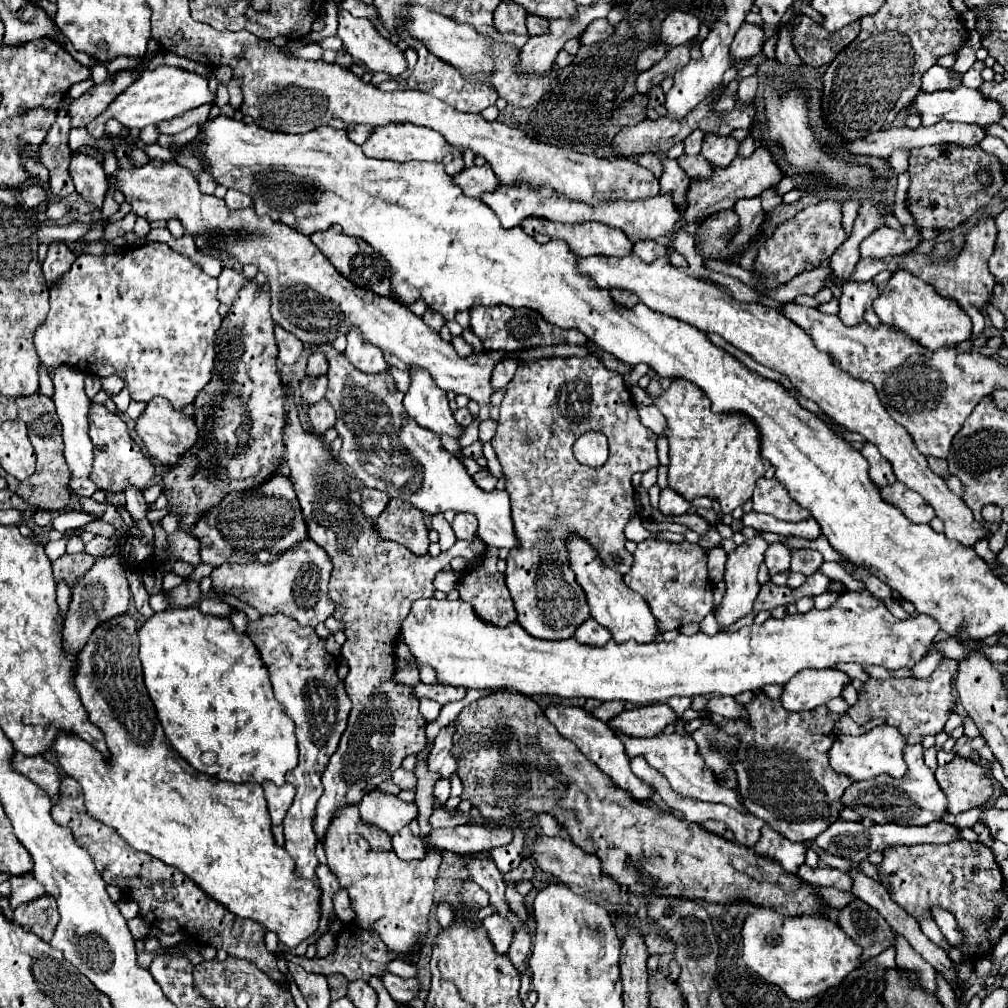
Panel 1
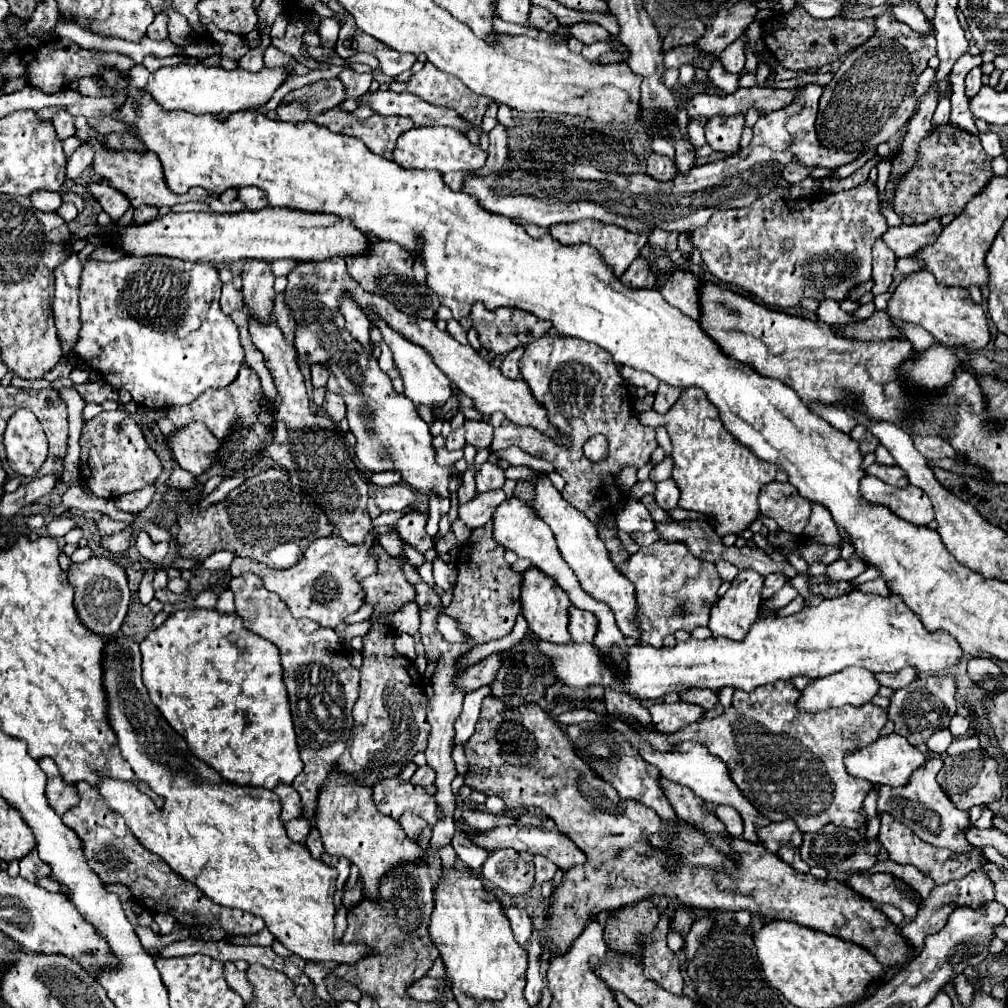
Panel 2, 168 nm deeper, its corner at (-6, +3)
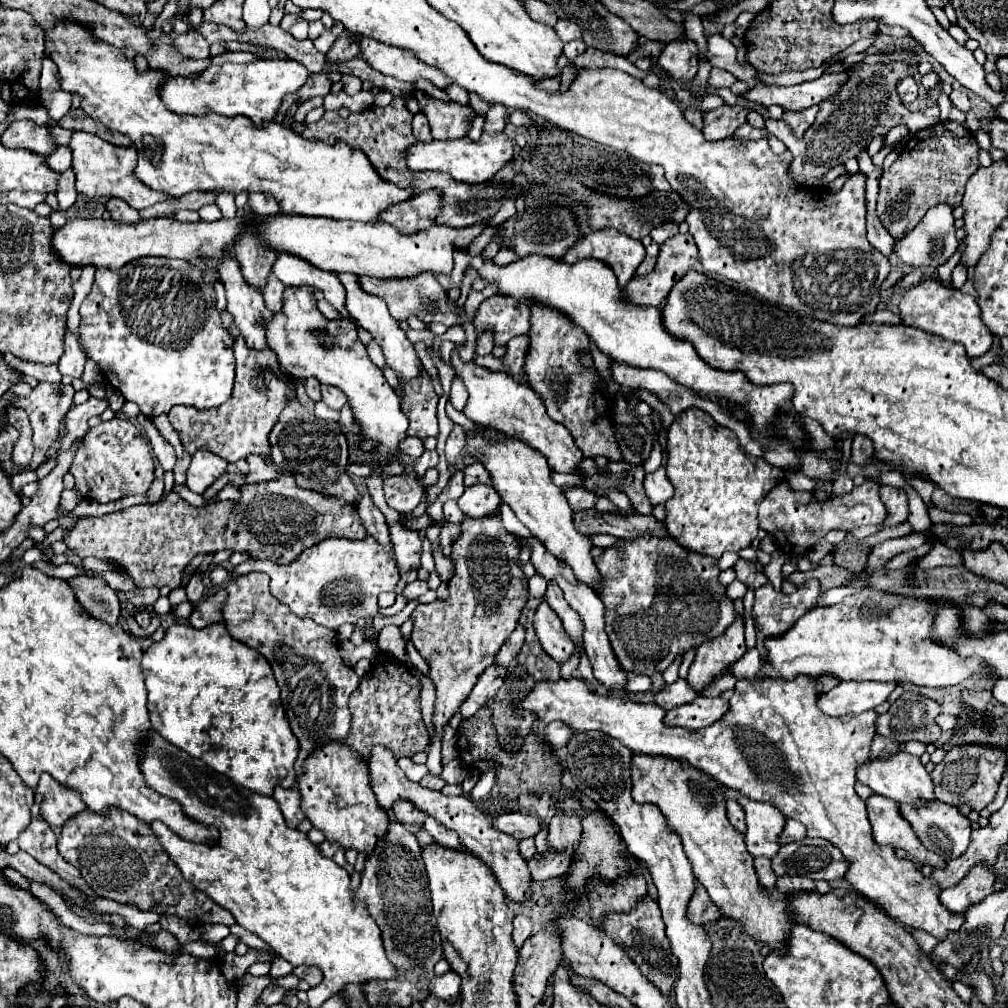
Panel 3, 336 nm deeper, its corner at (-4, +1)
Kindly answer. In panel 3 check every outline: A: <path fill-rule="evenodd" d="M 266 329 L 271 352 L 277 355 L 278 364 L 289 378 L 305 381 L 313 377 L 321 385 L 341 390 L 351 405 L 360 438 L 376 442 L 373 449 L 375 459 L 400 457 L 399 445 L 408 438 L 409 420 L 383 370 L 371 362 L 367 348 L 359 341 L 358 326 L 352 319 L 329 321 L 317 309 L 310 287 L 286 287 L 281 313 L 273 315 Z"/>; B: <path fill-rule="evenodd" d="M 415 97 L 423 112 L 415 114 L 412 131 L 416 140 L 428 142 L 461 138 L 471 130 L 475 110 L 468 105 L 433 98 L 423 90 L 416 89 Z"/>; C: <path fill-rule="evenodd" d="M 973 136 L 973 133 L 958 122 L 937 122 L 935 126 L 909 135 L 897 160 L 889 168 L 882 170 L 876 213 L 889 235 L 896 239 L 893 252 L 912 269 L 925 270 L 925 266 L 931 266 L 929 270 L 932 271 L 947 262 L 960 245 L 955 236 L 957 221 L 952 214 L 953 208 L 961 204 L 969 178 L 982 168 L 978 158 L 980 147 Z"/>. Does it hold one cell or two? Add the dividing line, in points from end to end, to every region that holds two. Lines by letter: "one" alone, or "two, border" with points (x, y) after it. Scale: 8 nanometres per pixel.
A: one
B: two, border (423, 111), (429, 125), (432, 138)
C: two, border (952, 208), (946, 203), (933, 205), (909, 231), (896, 239)

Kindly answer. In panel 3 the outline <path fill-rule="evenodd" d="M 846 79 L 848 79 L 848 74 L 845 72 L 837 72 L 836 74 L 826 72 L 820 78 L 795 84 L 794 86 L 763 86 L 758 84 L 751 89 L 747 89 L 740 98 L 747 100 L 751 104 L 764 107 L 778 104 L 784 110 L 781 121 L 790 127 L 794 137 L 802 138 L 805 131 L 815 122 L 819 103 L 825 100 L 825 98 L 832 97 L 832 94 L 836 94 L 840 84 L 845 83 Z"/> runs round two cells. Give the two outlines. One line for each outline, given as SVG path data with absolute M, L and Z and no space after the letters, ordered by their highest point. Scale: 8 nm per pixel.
M826 72L820 78L795 84L794 86L763 86L758 84L751 89L747 89L740 98L747 100L751 104L764 107L771 106L771 104L778 104L784 111L805 110L805 108L818 106L825 98L832 97L832 94L836 94L840 88L840 84L845 83L846 79L848 79L848 74L845 72L837 72L836 74Z
M817 106L805 108L805 110L784 111L781 121L785 122L785 125L790 127L794 137L802 138L805 131L812 126L813 122L815 122L817 113Z

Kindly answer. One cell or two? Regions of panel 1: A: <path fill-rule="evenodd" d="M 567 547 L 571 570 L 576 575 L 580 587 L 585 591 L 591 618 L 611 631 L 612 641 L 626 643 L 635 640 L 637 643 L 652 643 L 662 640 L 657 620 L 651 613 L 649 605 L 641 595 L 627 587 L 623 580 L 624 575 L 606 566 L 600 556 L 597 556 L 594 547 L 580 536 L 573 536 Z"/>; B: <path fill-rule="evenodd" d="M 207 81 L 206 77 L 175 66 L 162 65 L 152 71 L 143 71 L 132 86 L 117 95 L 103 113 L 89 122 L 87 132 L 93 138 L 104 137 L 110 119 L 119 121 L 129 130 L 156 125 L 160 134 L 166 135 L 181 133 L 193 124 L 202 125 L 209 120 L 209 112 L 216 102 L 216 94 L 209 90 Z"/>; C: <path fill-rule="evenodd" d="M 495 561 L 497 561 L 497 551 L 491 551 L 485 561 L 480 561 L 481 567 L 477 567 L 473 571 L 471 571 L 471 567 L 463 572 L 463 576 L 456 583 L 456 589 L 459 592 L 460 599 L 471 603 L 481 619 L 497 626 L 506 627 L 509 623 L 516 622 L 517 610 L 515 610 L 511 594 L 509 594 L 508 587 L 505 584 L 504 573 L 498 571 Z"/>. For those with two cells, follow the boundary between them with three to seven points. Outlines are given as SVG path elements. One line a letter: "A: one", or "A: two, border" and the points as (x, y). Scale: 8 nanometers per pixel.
A: one
B: two, border (212, 103), (205, 102), (172, 118), (162, 120), (157, 125)
C: one

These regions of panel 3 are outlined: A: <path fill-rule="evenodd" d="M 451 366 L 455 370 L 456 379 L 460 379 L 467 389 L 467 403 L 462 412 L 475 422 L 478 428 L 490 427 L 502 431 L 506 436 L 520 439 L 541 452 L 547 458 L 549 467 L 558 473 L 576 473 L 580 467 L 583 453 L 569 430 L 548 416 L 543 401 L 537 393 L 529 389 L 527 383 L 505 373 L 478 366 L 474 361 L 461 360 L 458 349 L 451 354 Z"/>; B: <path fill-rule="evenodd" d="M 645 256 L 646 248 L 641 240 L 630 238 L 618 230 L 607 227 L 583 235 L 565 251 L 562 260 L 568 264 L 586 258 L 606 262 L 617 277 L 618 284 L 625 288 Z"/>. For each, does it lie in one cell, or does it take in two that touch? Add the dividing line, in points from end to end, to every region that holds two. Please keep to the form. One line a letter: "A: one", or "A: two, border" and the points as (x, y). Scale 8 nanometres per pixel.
A: one
B: one

